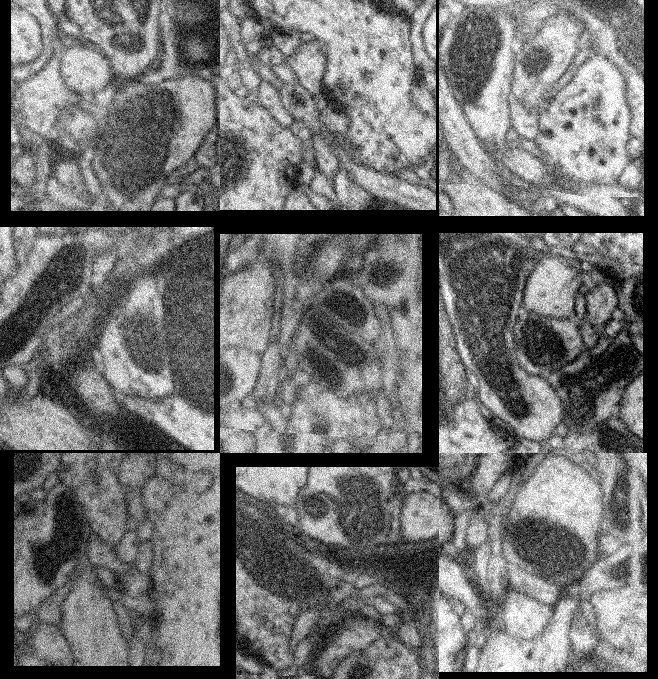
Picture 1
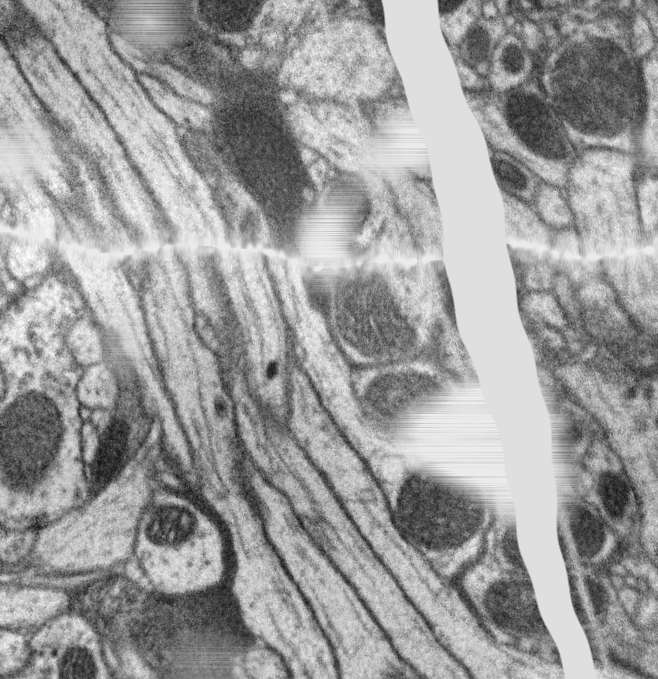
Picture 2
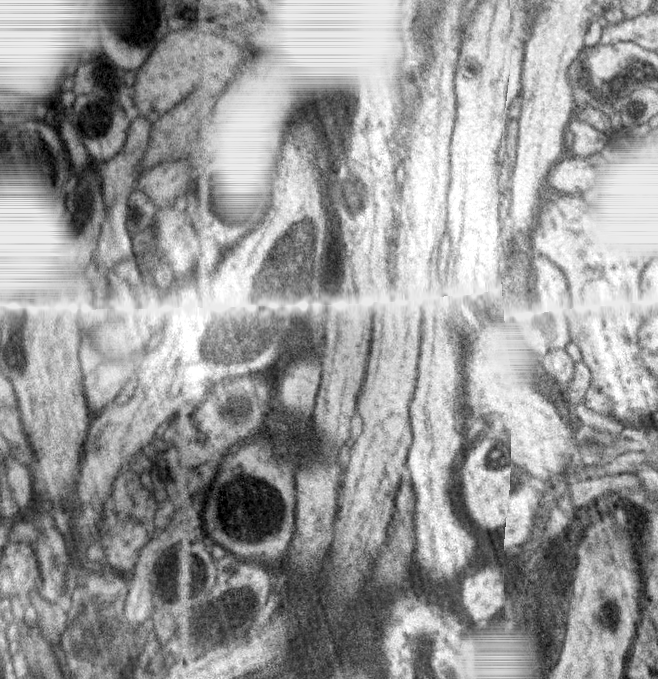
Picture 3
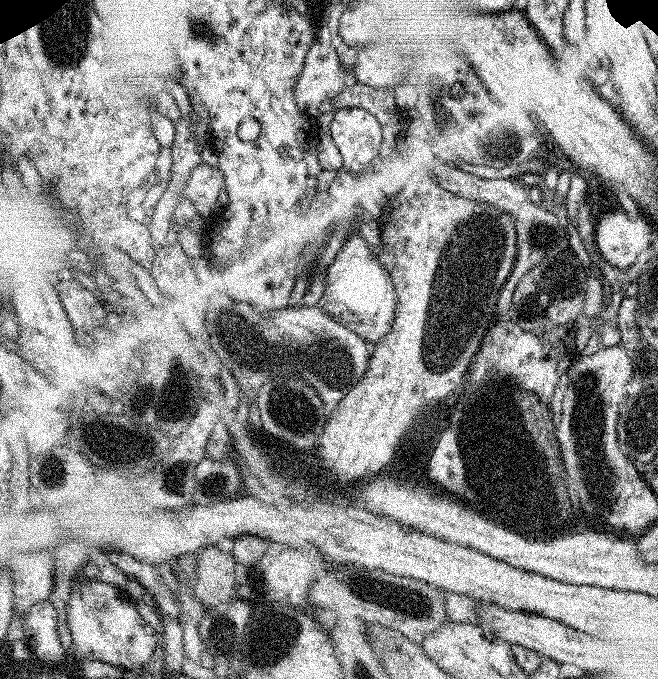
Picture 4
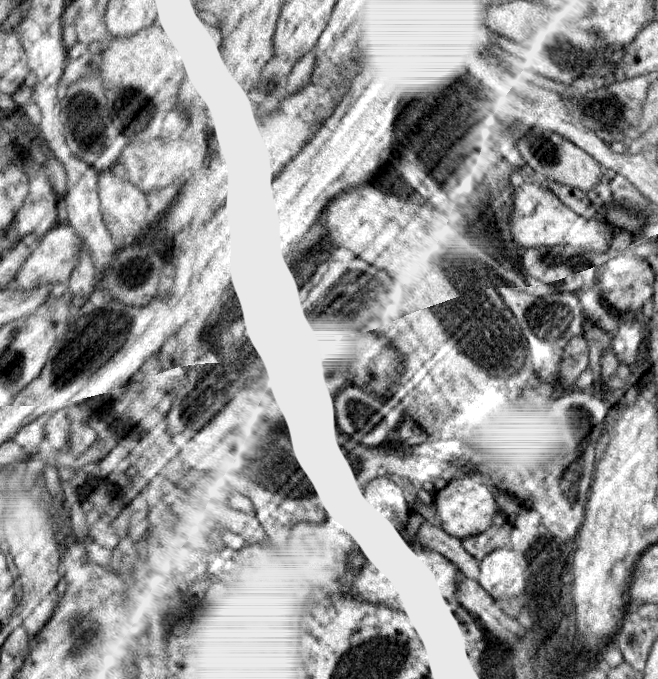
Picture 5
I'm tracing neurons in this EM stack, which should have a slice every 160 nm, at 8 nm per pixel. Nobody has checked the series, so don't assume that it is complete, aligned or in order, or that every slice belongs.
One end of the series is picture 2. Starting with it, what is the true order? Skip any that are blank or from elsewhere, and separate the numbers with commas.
2, 3, 5, 4, 1

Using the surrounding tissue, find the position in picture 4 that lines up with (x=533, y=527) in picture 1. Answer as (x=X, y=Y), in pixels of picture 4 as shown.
(x=261, y=677)

